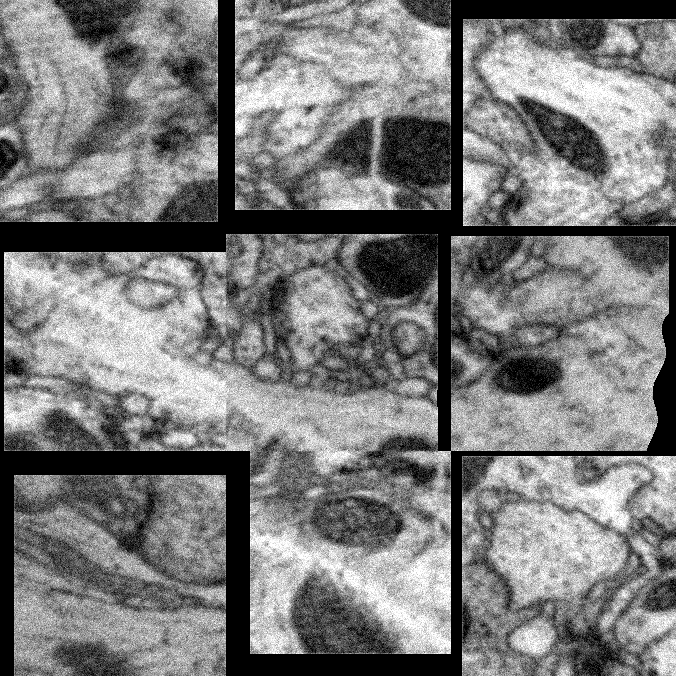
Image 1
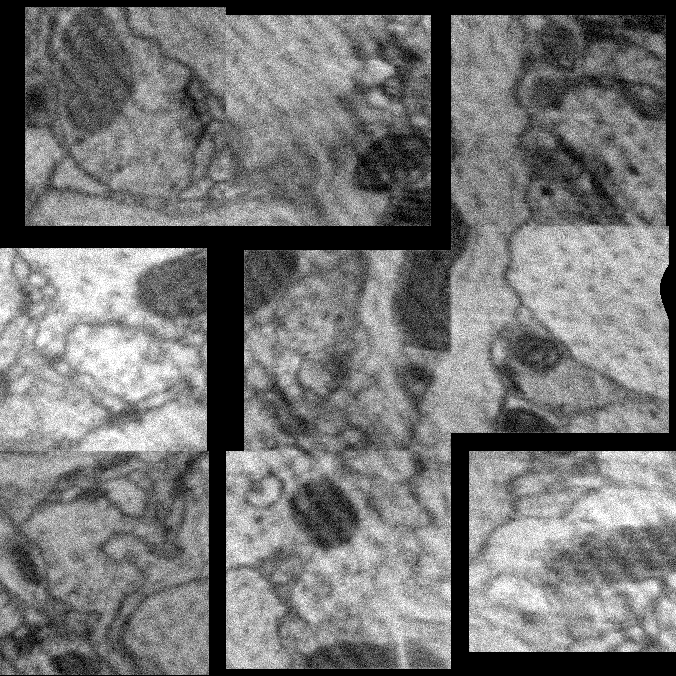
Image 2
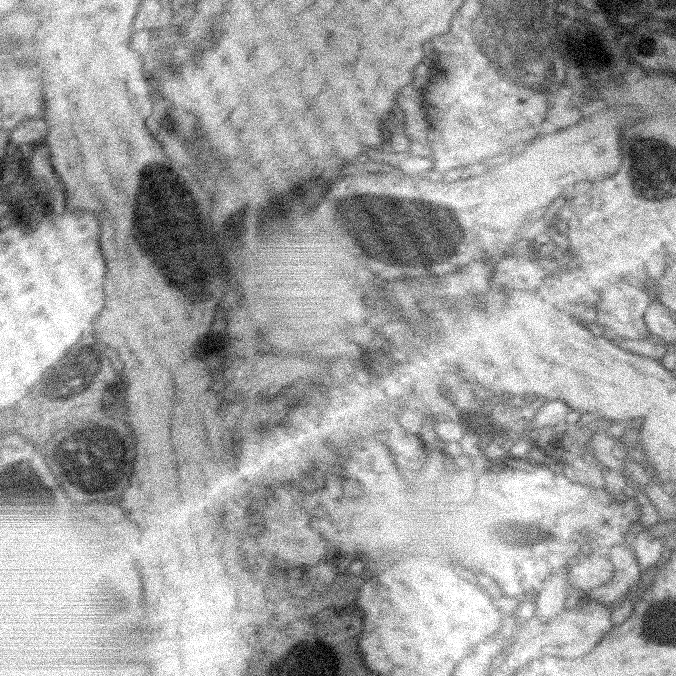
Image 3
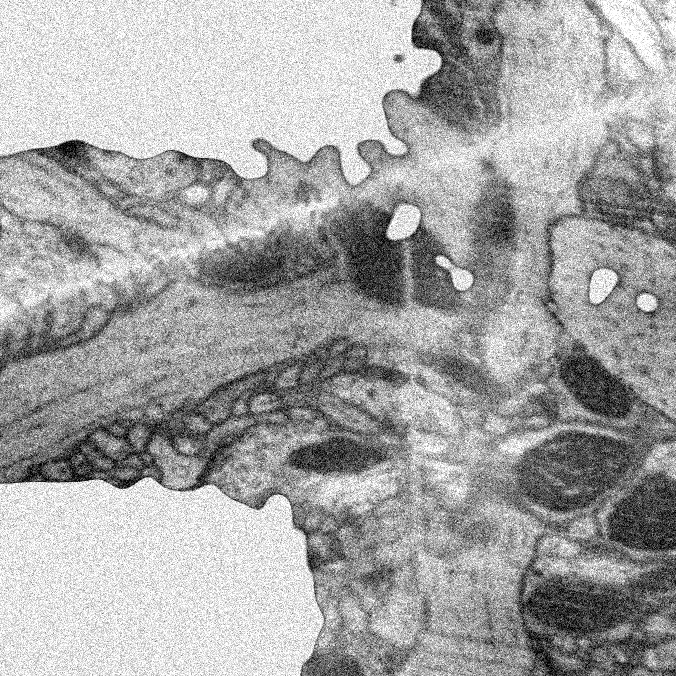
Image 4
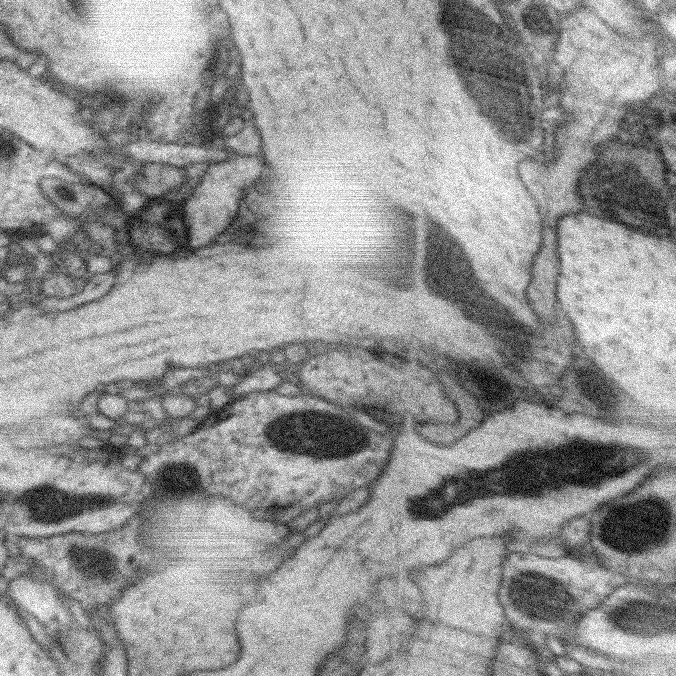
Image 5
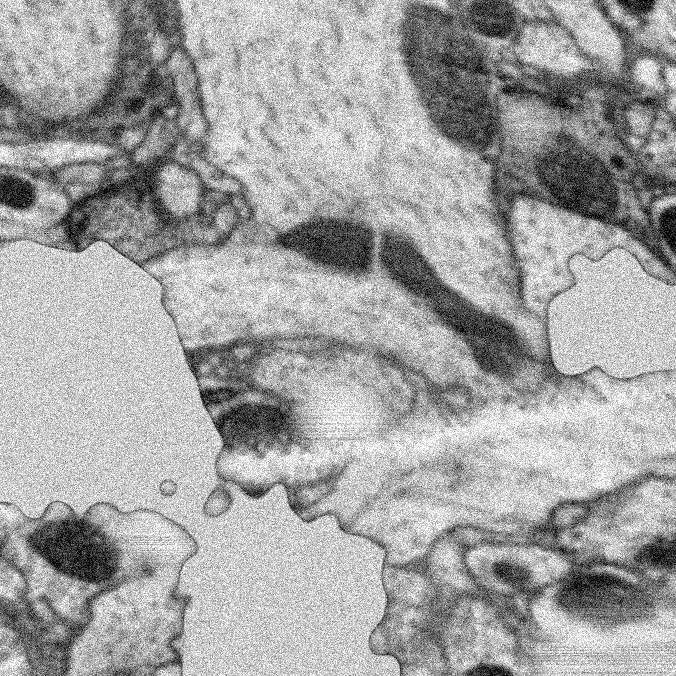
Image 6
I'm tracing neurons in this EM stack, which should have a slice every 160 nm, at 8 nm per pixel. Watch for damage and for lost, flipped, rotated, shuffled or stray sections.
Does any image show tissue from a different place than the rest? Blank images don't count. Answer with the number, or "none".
none

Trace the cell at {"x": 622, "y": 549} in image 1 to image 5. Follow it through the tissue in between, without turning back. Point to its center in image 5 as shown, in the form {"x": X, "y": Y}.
{"x": 178, "y": 620}

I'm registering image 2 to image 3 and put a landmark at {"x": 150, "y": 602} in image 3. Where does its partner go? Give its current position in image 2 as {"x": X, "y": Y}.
{"x": 497, "y": 570}

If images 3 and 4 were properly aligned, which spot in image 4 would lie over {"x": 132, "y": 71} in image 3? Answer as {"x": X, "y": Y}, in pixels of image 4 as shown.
{"x": 499, "y": 92}

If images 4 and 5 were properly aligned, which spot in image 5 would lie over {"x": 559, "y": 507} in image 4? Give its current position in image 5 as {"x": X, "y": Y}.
{"x": 547, "y": 504}

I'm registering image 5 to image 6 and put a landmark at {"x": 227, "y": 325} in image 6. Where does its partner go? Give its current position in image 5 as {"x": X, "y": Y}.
{"x": 269, "y": 333}

